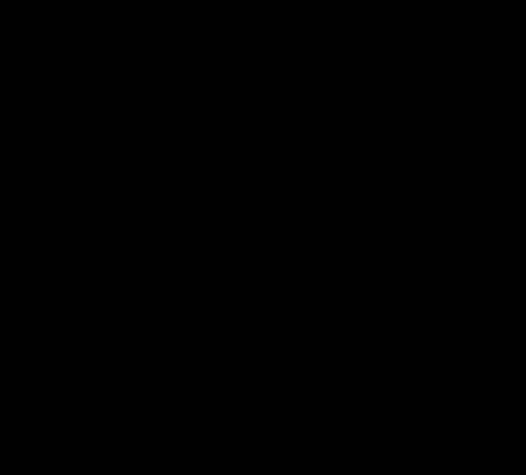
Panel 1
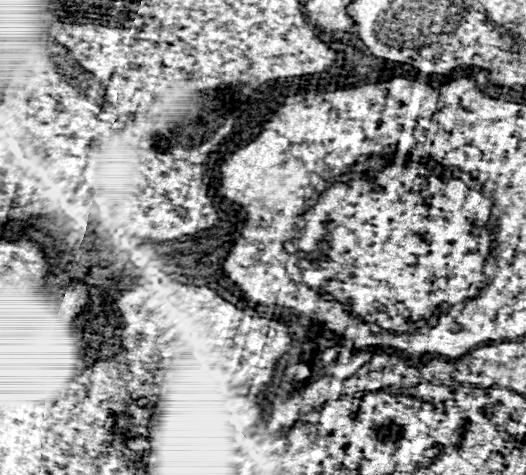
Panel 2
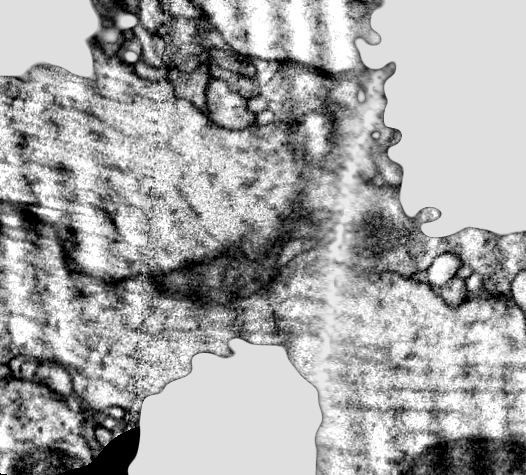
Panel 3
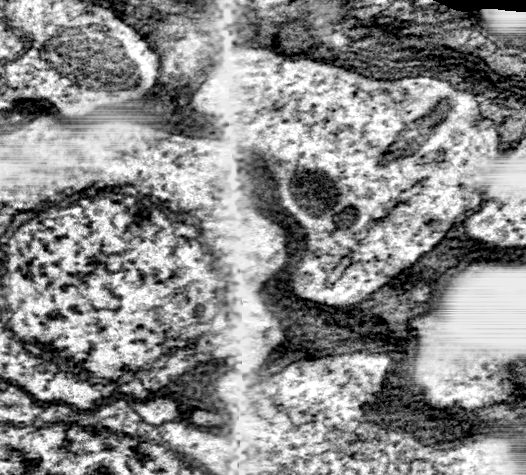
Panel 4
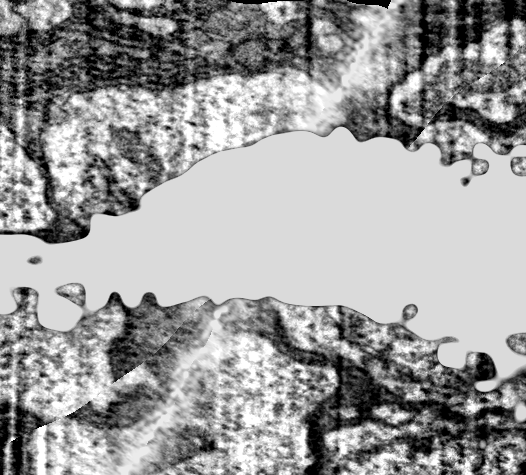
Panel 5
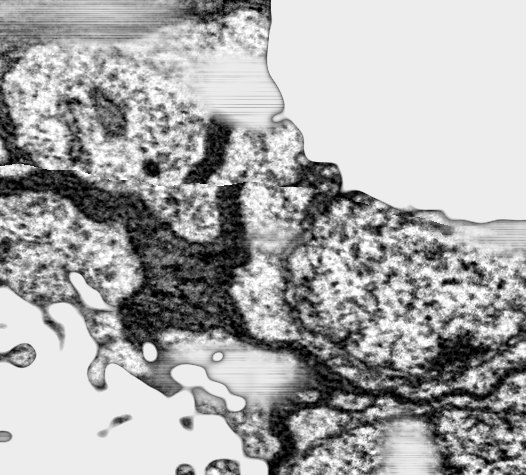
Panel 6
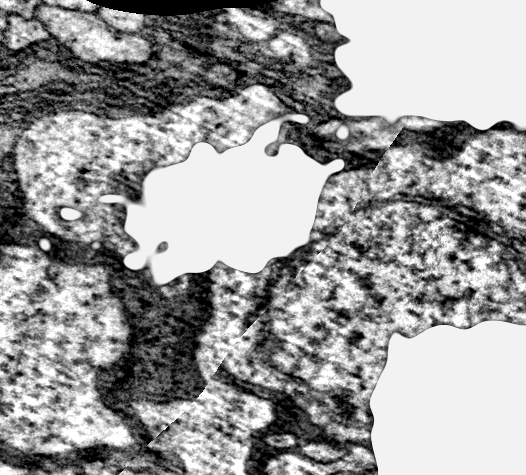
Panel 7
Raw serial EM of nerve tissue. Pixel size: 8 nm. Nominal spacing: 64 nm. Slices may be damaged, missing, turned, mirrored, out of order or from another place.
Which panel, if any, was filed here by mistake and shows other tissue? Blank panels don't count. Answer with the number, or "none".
3

